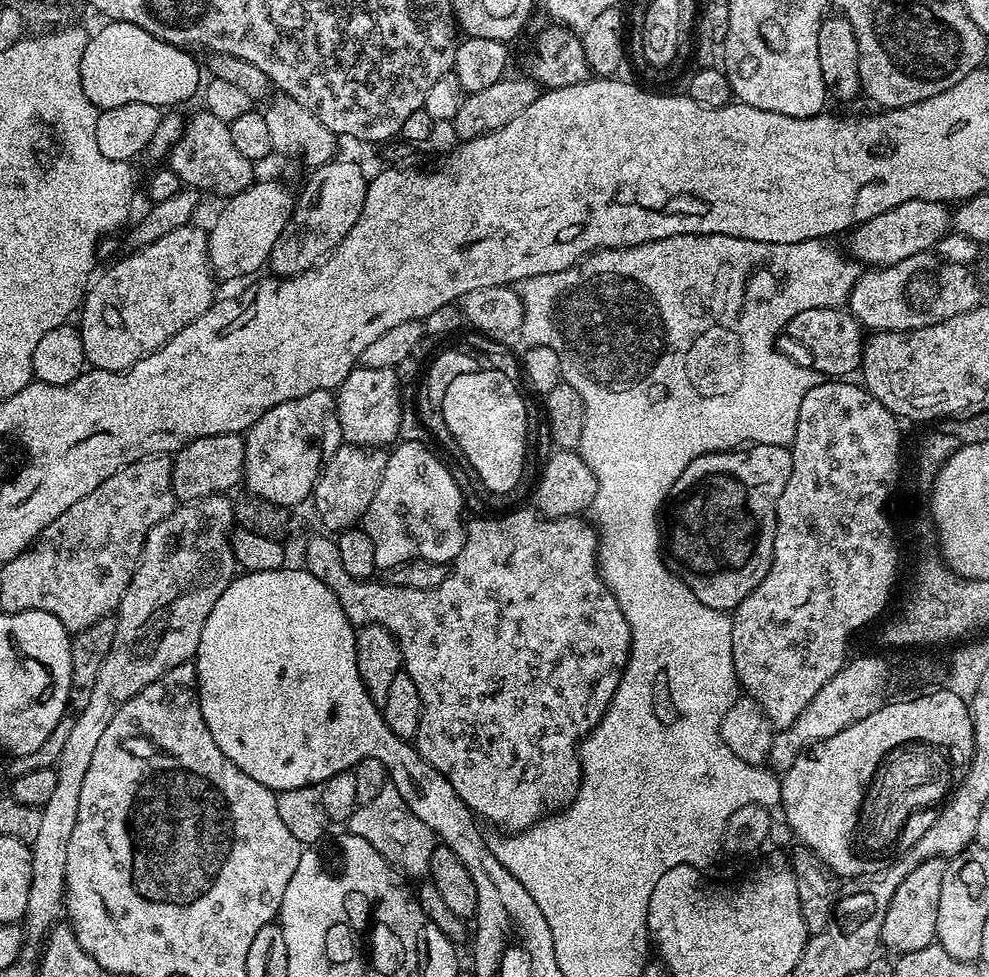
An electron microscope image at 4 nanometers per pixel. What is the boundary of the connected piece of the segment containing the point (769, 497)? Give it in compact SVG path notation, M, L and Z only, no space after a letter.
M754 444L730 452L711 452L705 456L699 456L698 458L694 458L694 462L690 462L690 466L686 466L686 470L682 470L678 482L674 482L674 486L668 495L666 511L662 516L662 524L666 529L667 559L674 565L675 571L678 573L680 579L687 584L690 591L692 591L694 598L698 598L698 602L702 602L706 606L710 606L719 612L734 610L750 593L752 593L754 586L758 586L758 582L762 582L762 578L766 578L766 574L770 570L772 555L774 554L776 507L778 506L778 498L782 498L782 490L786 490L786 482L790 482L791 469L792 454L787 447Z

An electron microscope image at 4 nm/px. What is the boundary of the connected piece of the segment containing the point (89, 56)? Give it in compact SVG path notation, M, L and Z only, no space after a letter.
M113 20L105 28L93 31L82 54L82 90L98 110L126 106L130 102L146 102L161 110L180 104L202 88L202 68L196 65L191 51L146 34L142 26Z

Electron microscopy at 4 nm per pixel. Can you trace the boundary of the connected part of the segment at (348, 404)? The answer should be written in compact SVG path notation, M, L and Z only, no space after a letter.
M353 368L335 393L336 413L343 443L354 444L357 448L378 449L391 445L399 434L402 399L400 391L402 385L396 377L395 368Z

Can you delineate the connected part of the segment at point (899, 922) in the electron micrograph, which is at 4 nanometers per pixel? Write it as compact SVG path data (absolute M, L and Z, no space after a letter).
M930 858L922 862L913 872L906 876L906 882L898 886L894 898L890 900L890 910L886 910L886 922L882 922L879 943L900 956L914 950L922 950L936 940L938 926L938 898L942 898L942 878L948 869L948 860Z

